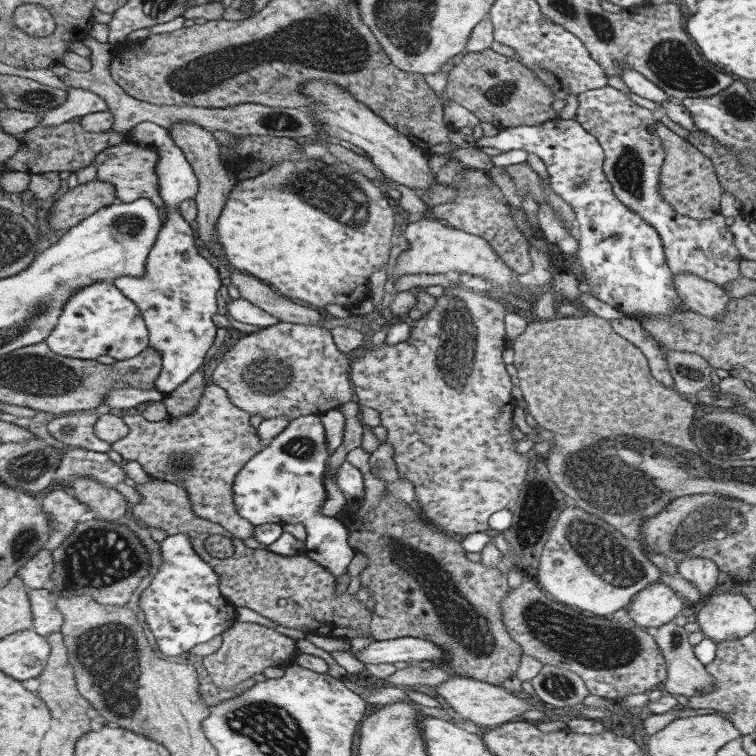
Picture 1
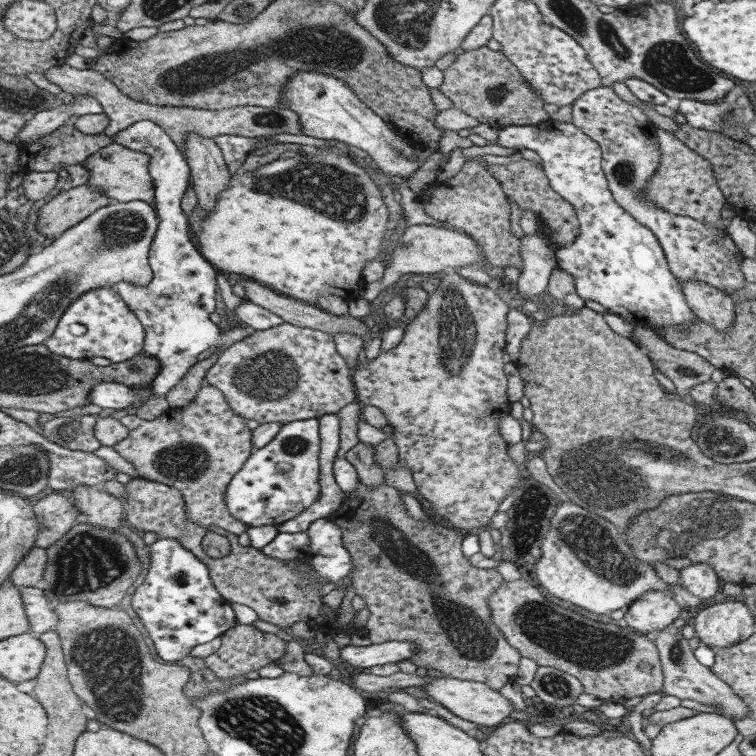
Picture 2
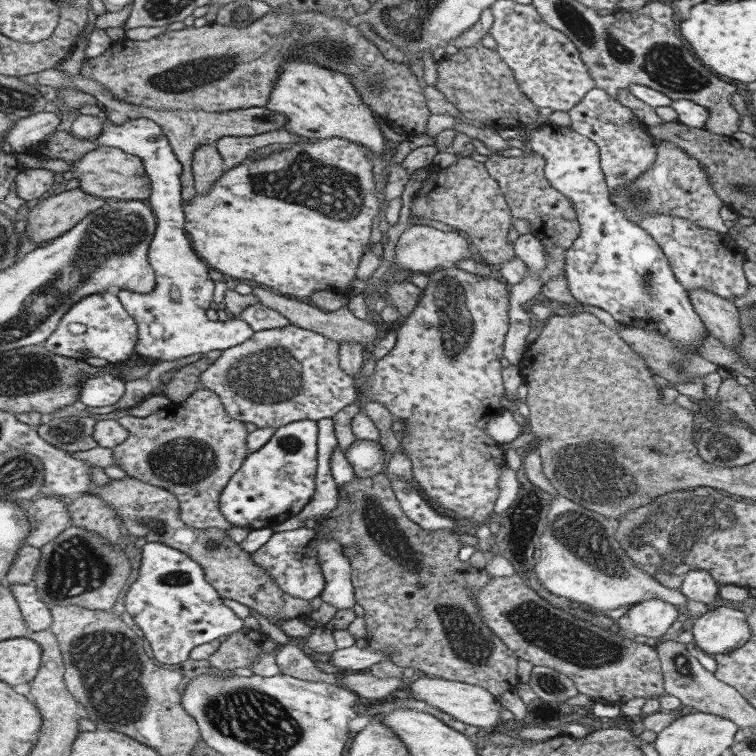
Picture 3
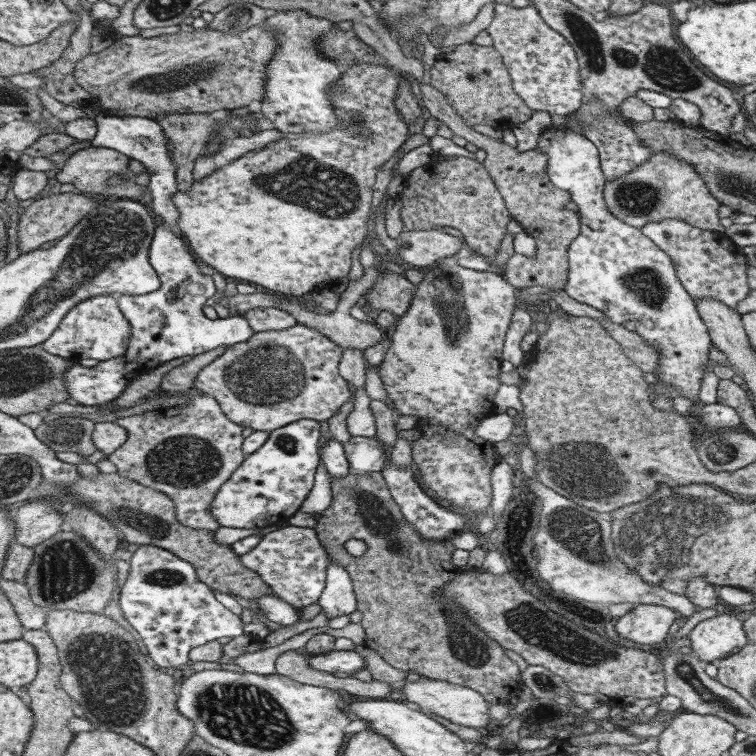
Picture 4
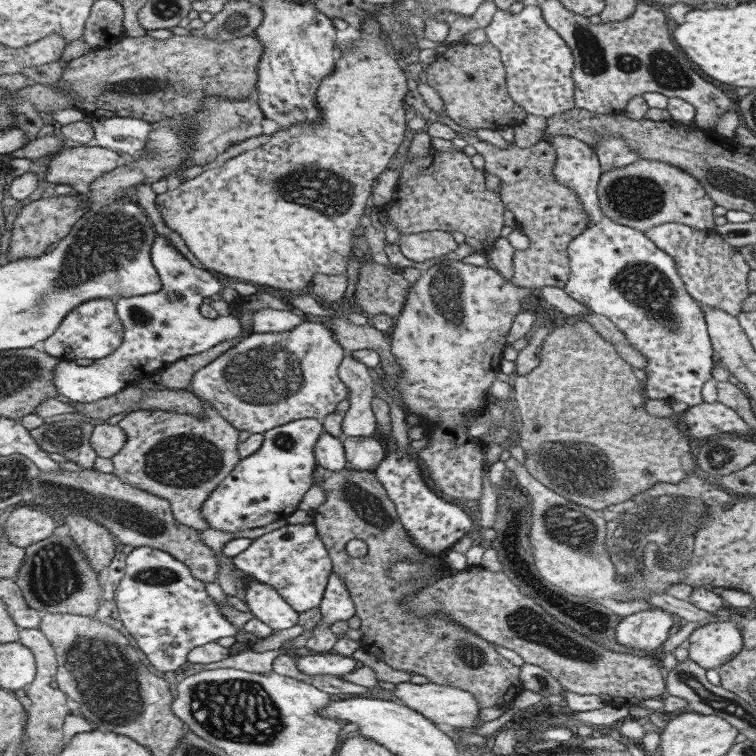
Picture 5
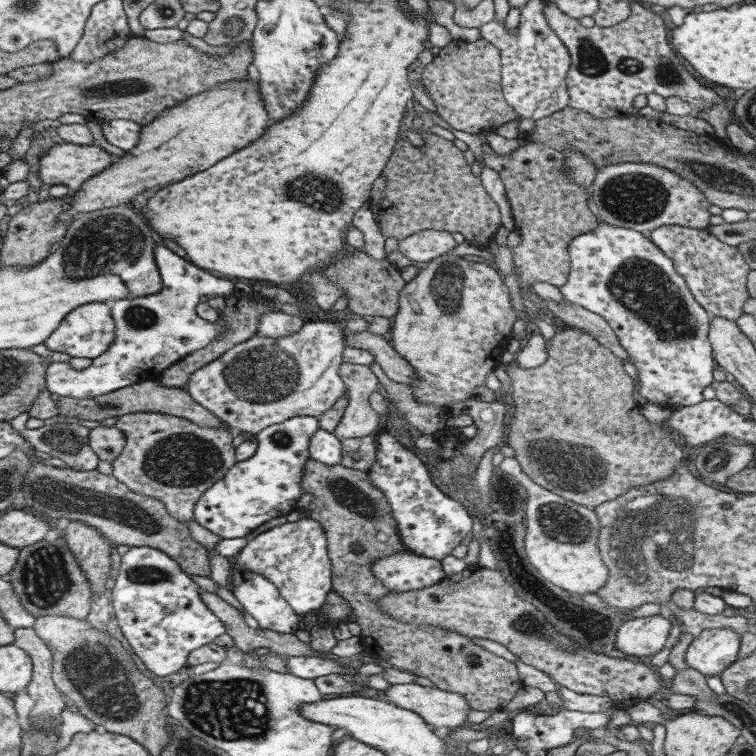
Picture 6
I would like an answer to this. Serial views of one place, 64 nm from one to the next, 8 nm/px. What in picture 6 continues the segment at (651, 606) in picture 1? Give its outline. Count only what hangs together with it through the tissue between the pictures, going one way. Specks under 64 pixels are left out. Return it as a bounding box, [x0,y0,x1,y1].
[615,612,674,658]

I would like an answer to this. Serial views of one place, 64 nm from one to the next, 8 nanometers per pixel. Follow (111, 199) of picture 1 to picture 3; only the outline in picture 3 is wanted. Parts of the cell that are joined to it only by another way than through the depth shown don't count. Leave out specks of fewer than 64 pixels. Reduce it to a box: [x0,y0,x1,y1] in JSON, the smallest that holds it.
[25,187,108,242]

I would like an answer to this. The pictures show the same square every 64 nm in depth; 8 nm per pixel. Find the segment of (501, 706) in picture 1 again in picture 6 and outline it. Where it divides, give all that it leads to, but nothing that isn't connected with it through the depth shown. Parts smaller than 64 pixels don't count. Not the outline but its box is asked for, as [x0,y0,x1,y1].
[383,684,472,728]

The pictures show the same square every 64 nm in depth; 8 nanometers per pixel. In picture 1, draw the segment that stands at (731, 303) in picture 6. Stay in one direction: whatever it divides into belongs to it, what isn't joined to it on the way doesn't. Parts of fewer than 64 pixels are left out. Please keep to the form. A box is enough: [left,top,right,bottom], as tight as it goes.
[575,84,740,288]

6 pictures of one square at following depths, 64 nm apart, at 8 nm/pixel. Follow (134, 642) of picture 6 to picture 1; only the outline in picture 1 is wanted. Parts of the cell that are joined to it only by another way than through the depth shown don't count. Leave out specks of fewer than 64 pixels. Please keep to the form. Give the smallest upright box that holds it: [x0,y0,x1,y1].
[137,534,236,656]

